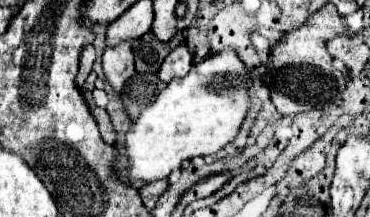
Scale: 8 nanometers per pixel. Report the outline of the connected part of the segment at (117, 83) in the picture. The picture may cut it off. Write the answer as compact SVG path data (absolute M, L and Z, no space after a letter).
M120 42L118 46L106 46L102 54L102 68L110 86L116 92L120 92L126 80L134 74L134 56L130 42Z

